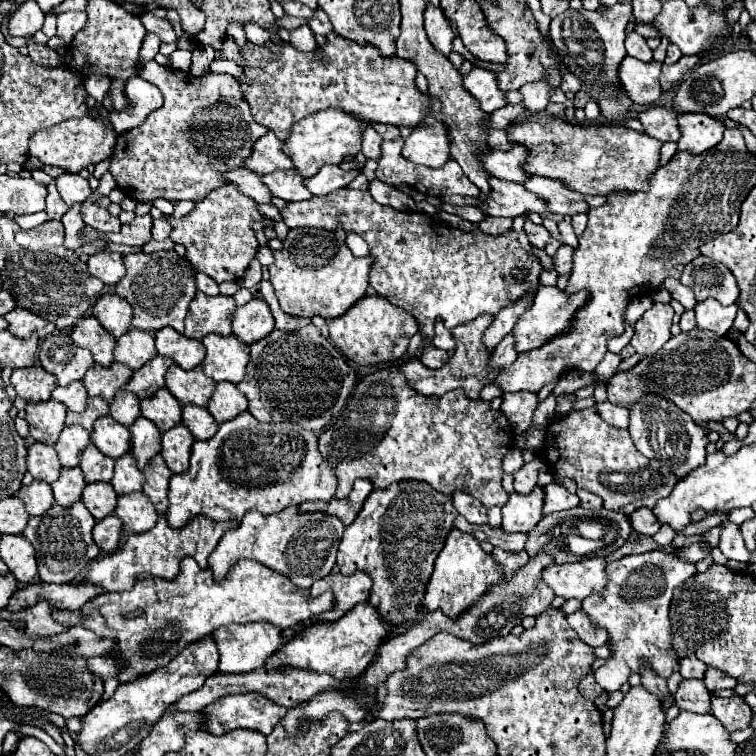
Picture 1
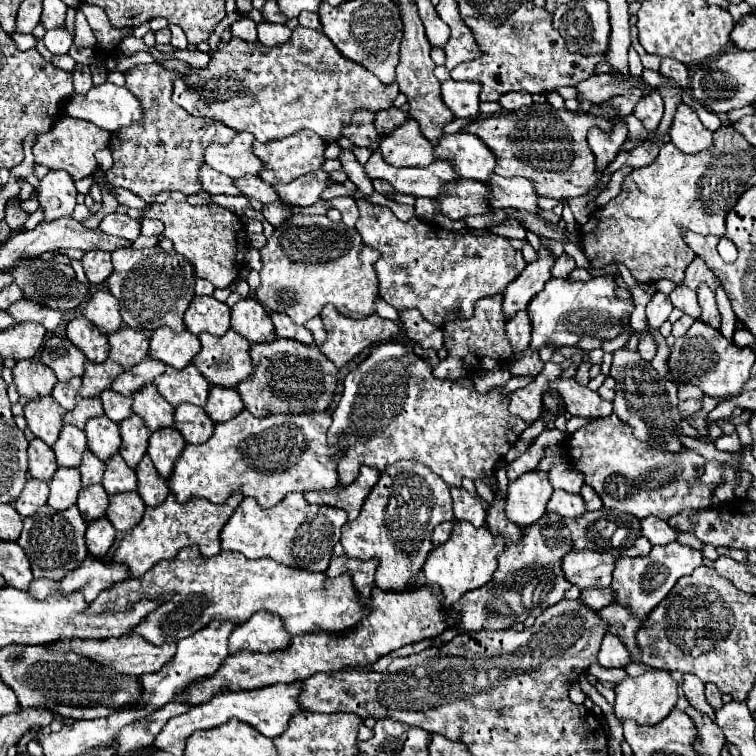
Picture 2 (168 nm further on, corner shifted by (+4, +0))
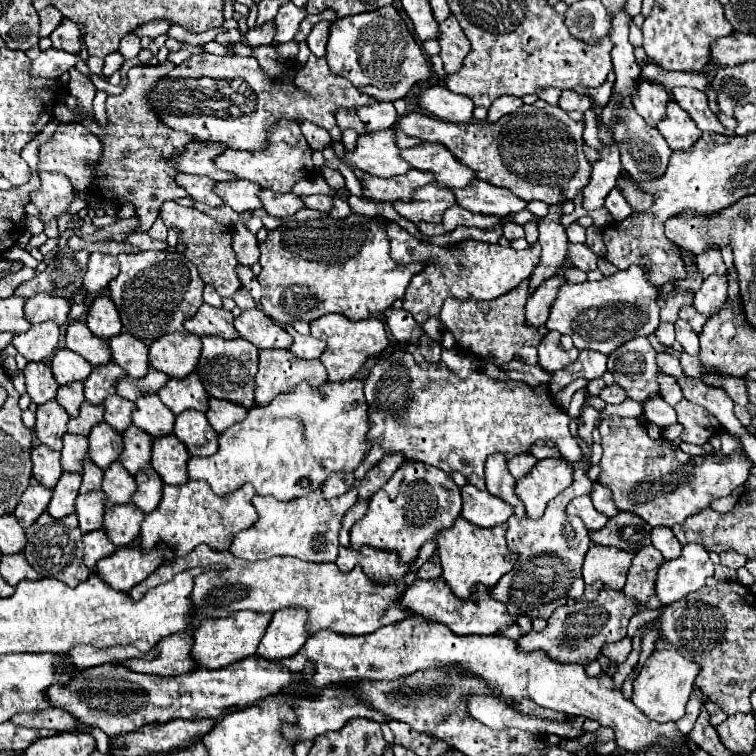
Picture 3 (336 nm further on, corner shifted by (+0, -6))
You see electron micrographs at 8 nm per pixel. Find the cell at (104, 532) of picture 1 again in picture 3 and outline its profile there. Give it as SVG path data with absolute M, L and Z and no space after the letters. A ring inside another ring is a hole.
M97 529L97 531L91 531L91 533L85 533L83 535L83 561L85 565L95 571L97 569L97 561L111 555L115 551L115 545L107 539L105 531L103 529Z

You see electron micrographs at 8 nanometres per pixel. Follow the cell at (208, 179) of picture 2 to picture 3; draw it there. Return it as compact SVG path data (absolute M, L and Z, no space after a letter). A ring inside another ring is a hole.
M177 173L175 181L179 183L179 187L183 187L189 197L193 197L199 203L205 203L209 207L219 207L223 205L223 201L213 193L213 185L215 181L207 179L207 177L199 177L199 175L185 175L185 173Z

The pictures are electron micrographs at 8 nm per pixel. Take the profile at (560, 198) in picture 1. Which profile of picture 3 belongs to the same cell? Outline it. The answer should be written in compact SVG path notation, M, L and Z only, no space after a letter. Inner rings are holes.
M475 179L469 187L455 189L455 201L459 207L471 211L471 213L481 213L481 215L495 215L495 217L505 217L509 213L517 213L525 209L525 201L515 197L507 189L491 187L491 183L483 183Z

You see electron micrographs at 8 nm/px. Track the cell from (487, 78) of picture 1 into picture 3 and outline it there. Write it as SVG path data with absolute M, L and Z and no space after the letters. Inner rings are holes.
M431 85L421 89L417 95L417 107L449 123L471 123L475 109L471 105L471 99L451 93L443 85Z

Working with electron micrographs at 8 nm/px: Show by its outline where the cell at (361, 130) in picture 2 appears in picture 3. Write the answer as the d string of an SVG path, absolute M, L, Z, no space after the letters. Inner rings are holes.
M339 109L335 113L335 121L337 121L337 127L343 131L343 129L355 129L359 135L365 131L365 125L363 121L357 117L355 111L347 111L347 109Z

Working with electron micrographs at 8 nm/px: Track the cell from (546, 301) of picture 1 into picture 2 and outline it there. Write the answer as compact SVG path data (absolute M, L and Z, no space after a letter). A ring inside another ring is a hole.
M611 275L595 277L591 281L567 281L549 279L541 293L537 293L527 313L531 317L531 349L541 351L543 347L577 345L583 337L613 339L621 333L619 319L633 311L633 301L621 301L615 297L615 281Z

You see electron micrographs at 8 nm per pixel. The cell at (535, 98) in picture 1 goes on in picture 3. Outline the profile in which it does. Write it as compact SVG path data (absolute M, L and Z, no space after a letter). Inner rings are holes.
M501 95L501 97L495 99L495 103L489 107L487 121L489 121L489 123L495 123L495 121L499 121L503 115L507 115L507 113L515 113L521 105L523 105L523 101L521 101L519 97Z

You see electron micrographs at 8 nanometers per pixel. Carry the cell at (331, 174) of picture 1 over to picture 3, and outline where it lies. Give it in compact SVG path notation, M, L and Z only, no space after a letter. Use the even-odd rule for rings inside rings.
M261 189L259 199L261 199L263 209L267 211L267 215L279 217L279 219L291 217L293 213L297 213L303 207L301 197L297 197L293 193L275 193L275 191Z

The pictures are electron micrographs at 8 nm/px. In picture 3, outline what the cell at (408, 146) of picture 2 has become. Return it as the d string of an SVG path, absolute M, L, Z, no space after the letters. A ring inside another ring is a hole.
M393 129L377 131L371 135L361 135L357 139L355 151L351 153L345 151L345 161L349 161L349 167L361 169L377 177L403 175L411 169L399 157L399 147L395 145Z

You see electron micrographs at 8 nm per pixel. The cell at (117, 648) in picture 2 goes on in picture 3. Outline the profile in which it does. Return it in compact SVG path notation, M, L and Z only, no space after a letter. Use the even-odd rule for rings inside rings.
M175 633L165 637L157 643L157 649L161 655L153 661L145 659L131 659L125 667L137 673L149 673L149 675L163 675L163 677L175 677L181 673L189 673L195 667L195 661L191 659L191 647L193 647L193 635L187 633Z

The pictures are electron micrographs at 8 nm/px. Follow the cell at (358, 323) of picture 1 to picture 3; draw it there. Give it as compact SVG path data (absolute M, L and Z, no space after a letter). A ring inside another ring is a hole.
M323 315L315 321L311 321L311 335L315 339L323 339L327 343L327 349L323 351L319 361L325 365L331 383L335 383L335 381L343 383L343 381L353 379L369 357L379 355L389 345L385 325L379 319L365 319L365 321L353 323L343 315Z

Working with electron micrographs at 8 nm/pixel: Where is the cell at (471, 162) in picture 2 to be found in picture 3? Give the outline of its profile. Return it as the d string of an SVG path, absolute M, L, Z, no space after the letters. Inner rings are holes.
M421 143L417 147L403 149L401 155L413 169L433 173L435 181L443 183L443 187L463 189L475 179L475 173L461 165L449 149L439 143Z

